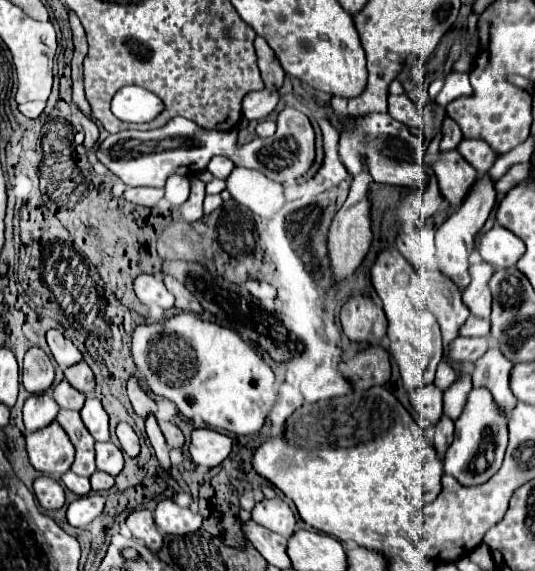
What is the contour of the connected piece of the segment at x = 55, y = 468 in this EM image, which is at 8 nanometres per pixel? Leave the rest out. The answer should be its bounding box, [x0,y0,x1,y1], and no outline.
[27,421,75,477]

